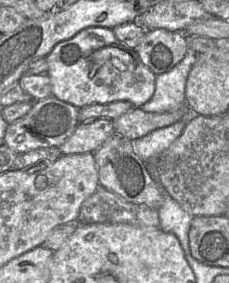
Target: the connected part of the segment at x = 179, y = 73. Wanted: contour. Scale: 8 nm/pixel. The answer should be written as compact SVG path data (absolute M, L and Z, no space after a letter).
M189 50L184 58L170 71L156 75L153 97L140 108L144 112L175 112L186 106L185 87L197 53Z

